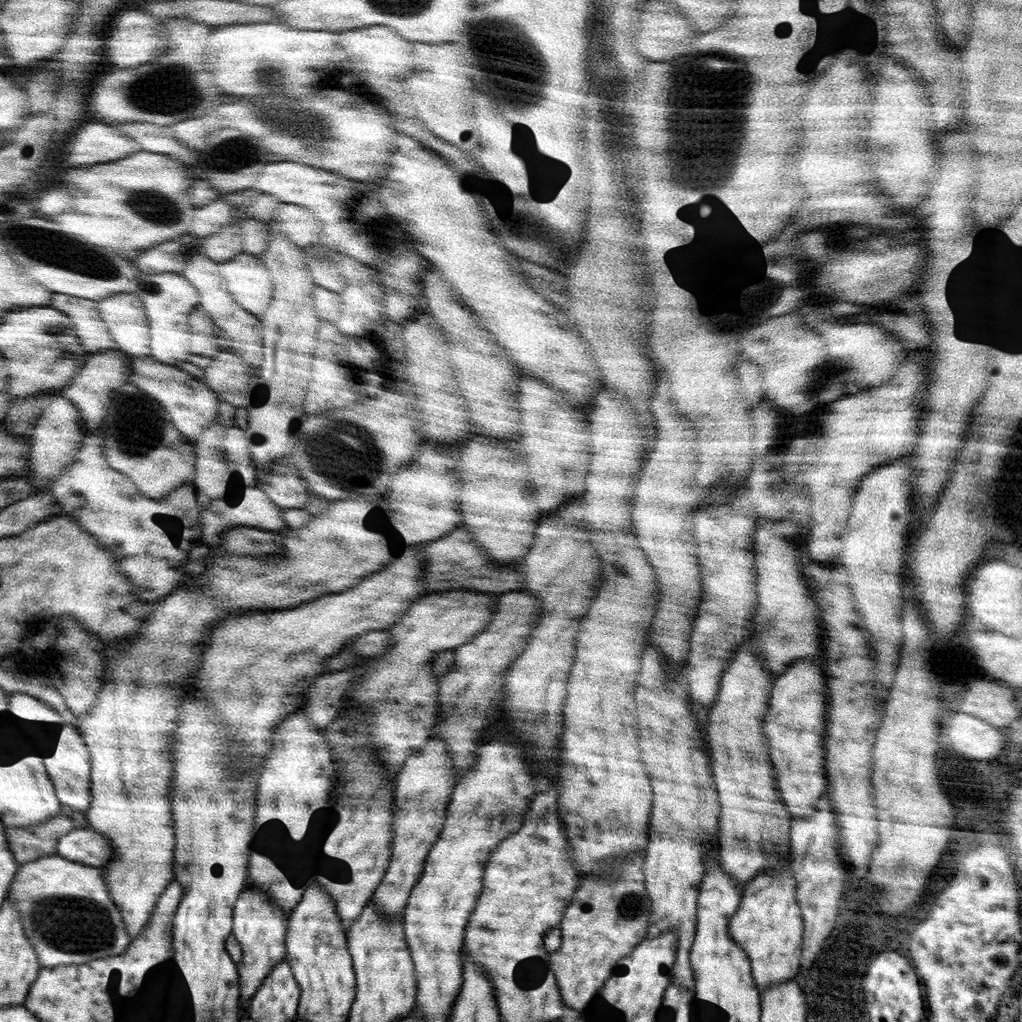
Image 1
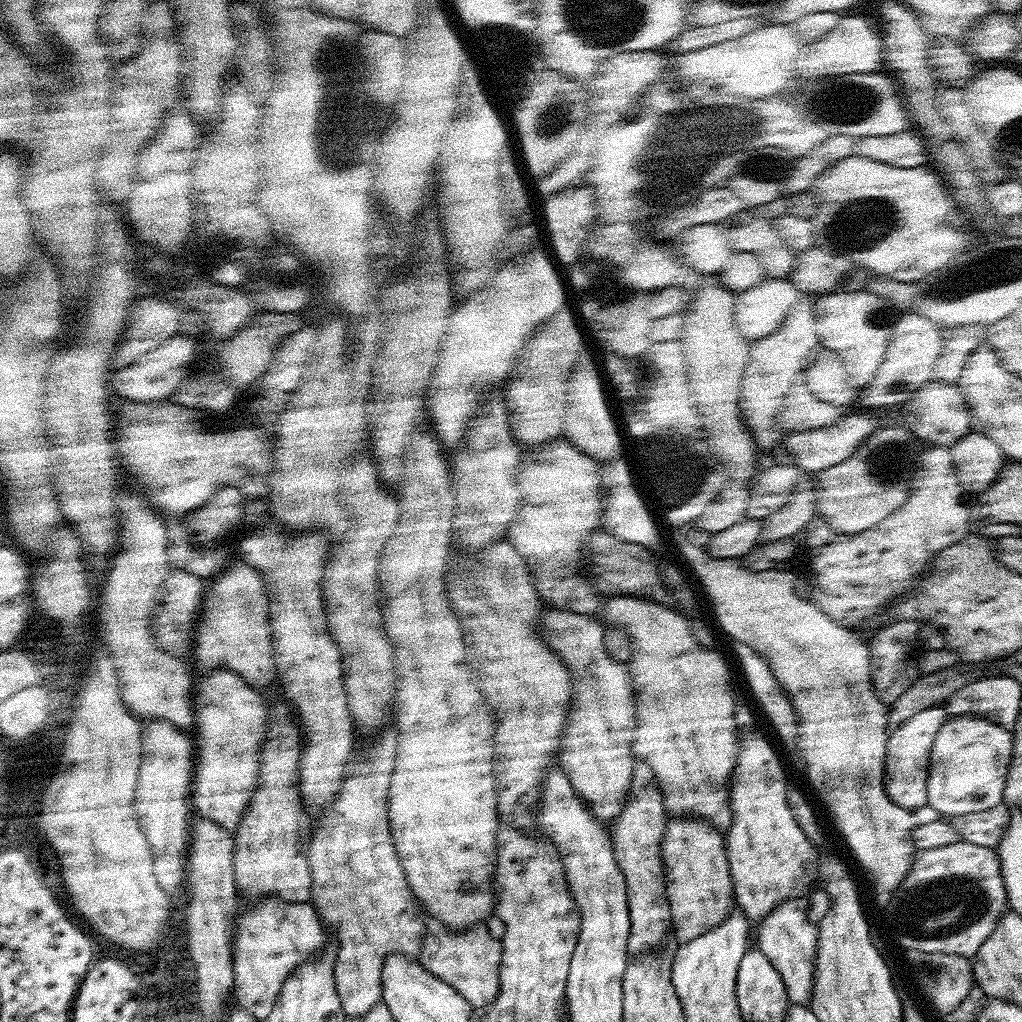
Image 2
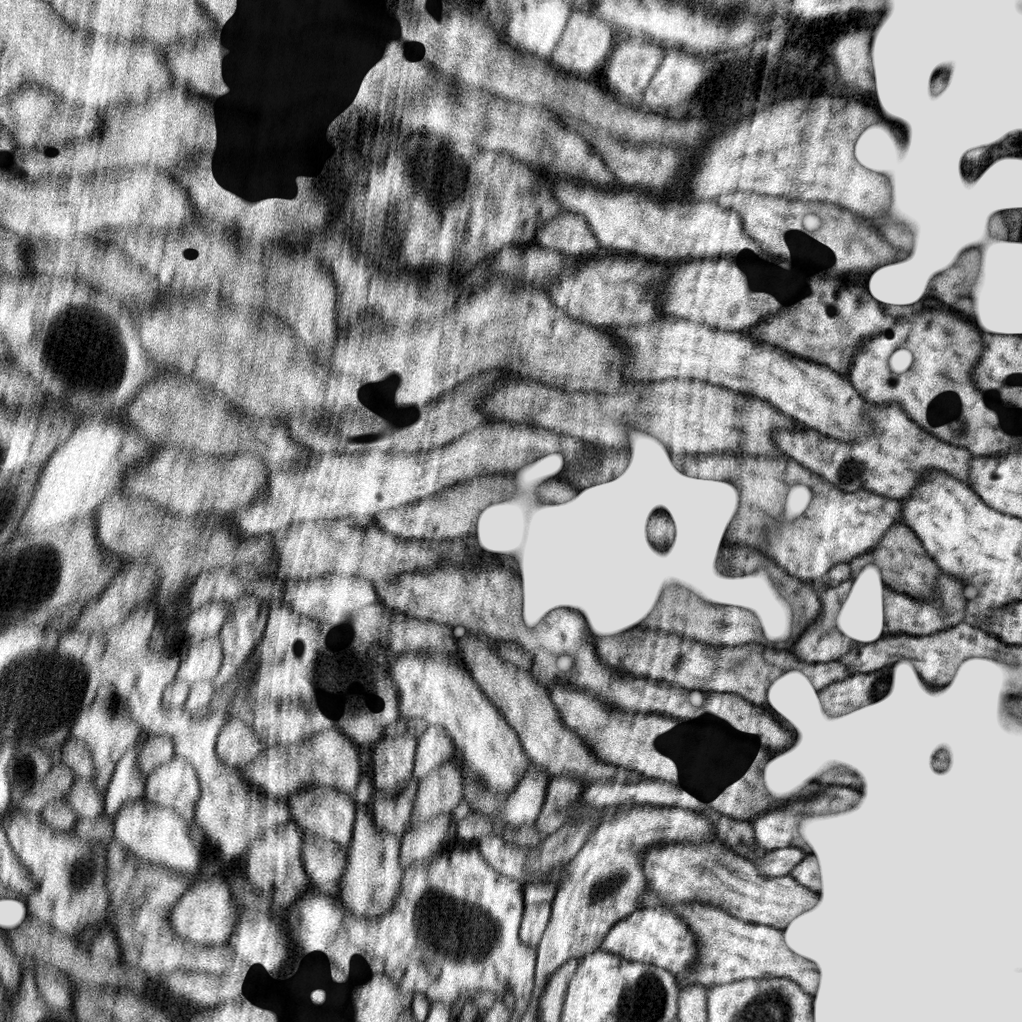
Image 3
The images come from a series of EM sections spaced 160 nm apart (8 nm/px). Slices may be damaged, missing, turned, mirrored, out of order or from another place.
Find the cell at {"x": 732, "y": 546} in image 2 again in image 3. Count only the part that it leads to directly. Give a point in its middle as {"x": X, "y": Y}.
{"x": 433, "y": 747}

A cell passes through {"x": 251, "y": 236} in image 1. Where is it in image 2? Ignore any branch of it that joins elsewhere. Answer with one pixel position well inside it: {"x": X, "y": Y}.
{"x": 741, "y": 272}

